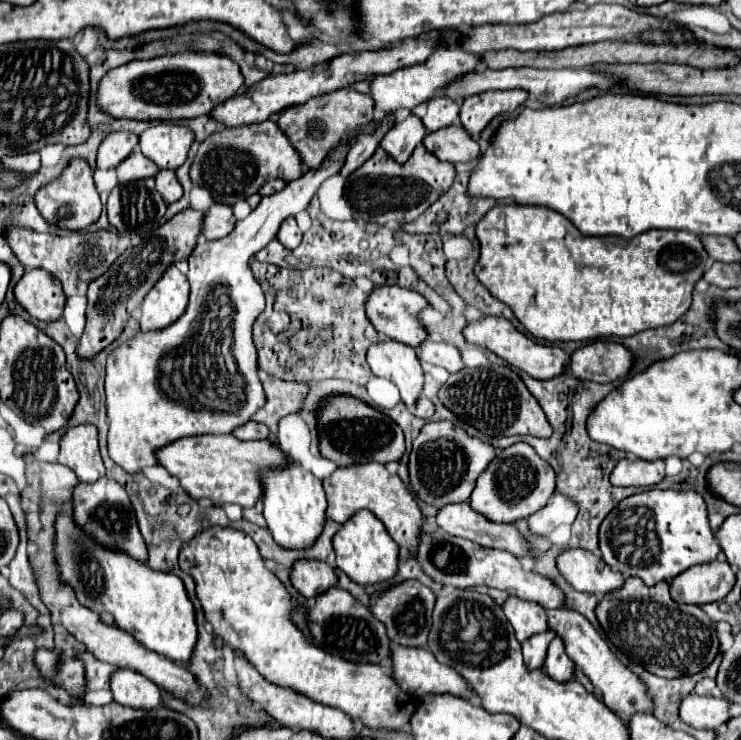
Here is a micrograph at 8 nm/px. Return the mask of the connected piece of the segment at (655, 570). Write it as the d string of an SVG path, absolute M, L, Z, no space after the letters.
M651 489L623 499L601 523L599 549L603 553L603 561L611 569L623 573L625 577L639 577L649 587L653 587L659 581L669 583L673 577L687 571L691 565L715 561L717 555L721 553L715 533L709 531L707 505L703 497L697 491L671 491L671 489L669 491Z

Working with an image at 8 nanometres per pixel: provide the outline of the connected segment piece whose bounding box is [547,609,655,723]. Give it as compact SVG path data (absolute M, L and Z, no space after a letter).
M557 609L557 611L547 611L547 615L549 615L549 629L553 629L565 641L567 655L589 677L595 691L601 693L603 703L621 721L627 723L633 713L647 713L647 715L653 713L655 705L653 705L653 699L649 695L645 681L621 663L621 659L609 649L607 641L595 631L595 627L581 613L573 611L573 609Z

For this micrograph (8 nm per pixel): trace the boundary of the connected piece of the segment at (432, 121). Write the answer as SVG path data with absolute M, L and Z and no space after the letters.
M437 97L427 103L427 111L423 115L423 123L427 133L453 125L459 117L459 105L449 97Z

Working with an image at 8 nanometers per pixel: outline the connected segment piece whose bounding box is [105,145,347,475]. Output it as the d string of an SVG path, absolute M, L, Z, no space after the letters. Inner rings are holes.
M339 145L327 161L315 169L307 171L301 179L285 185L281 193L273 193L263 197L261 203L241 221L237 221L231 235L219 241L205 241L197 243L193 253L189 255L189 273L187 279L191 283L191 297L187 311L167 329L139 333L131 343L121 345L115 349L107 359L107 377L105 377L105 393L107 393L107 419L109 419L109 457L125 469L129 475L141 473L145 467L155 467L157 457L153 451L163 449L165 445L191 435L227 435L237 429L237 425L245 425L265 403L265 393L259 381L257 371L257 351L251 337L251 327L265 307L265 297L255 281L249 259L257 251L261 251L269 241L275 239L283 219L297 215L303 211L311 197L317 193L319 185L341 171L345 163L345 145ZM197 391L205 391L211 397L211 391L217 395L195 409L193 401Z

